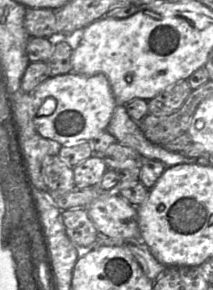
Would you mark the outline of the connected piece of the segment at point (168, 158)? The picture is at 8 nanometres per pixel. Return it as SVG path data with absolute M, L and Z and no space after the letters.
M117 105L107 127L117 142L137 151L143 159L158 160L166 167L180 164L196 164L195 158L188 158L179 152L171 152L163 146L150 142L141 131L138 122L127 114L124 105Z

